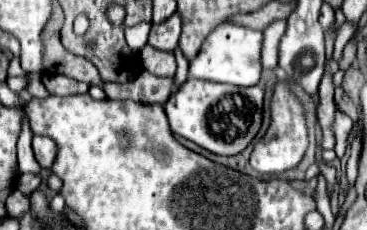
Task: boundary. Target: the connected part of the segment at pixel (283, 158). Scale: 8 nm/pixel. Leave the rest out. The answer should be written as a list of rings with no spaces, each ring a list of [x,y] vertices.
[[[287,82],[277,84],[271,108],[273,108],[273,122],[251,154],[251,166],[261,174],[281,174],[295,168],[307,150],[307,128],[303,108],[299,100],[291,94]]]

